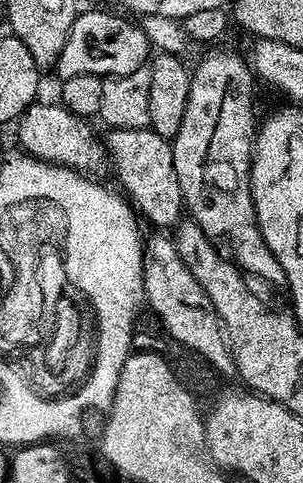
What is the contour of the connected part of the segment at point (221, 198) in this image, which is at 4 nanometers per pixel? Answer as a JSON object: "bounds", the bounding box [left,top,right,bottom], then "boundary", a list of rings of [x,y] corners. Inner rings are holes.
{"bounds":[170,55,284,283],"boundary":[[[208,55],[201,61],[192,71],[192,80],[190,81],[190,97],[186,97],[186,114],[182,117],[182,126],[178,129],[178,133],[170,140],[172,145],[172,156],[174,157],[174,173],[178,173],[178,185],[182,189],[182,197],[184,205],[191,222],[196,223],[208,235],[208,237],[217,244],[228,246],[227,254],[233,263],[243,272],[245,276],[253,275],[256,279],[265,279],[268,283],[284,283],[284,270],[282,265],[278,265],[278,257],[274,257],[274,253],[270,253],[270,245],[266,245],[266,241],[260,232],[260,226],[256,220],[254,213],[254,201],[250,193],[250,173],[252,172],[252,157],[256,145],[256,133],[258,130],[258,119],[252,116],[252,83],[254,84],[254,72],[247,62],[244,63],[240,59],[235,59],[232,55]]]}

